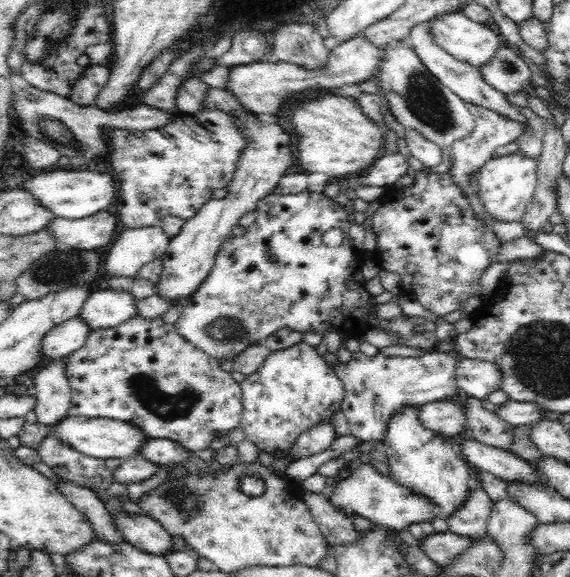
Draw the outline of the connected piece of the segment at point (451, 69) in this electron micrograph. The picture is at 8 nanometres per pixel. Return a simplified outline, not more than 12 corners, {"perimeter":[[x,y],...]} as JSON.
{"perimeter":[[432,20],[412,27],[407,46],[464,101],[508,119],[524,116],[484,82],[477,67],[434,44]]}

